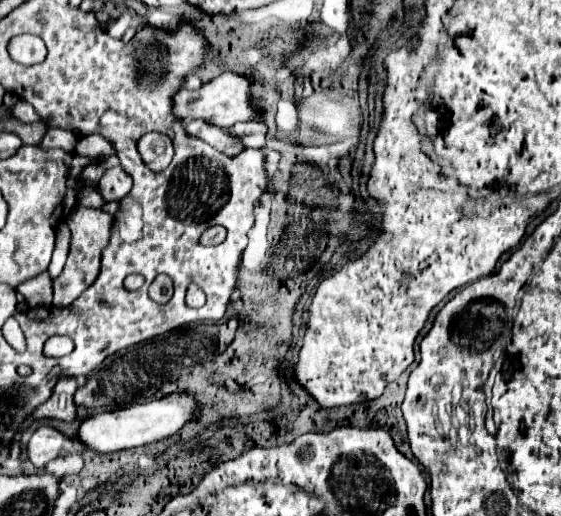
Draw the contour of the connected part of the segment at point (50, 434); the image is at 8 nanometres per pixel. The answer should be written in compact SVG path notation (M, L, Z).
M41 426L27 444L31 464L39 470L45 468L47 462L61 456L65 442L69 442L69 438L63 432L51 428L51 426Z

